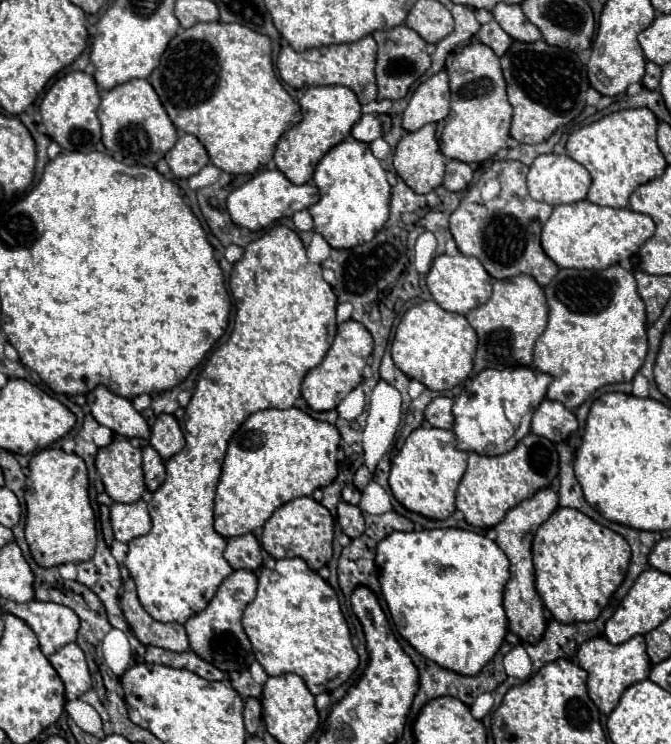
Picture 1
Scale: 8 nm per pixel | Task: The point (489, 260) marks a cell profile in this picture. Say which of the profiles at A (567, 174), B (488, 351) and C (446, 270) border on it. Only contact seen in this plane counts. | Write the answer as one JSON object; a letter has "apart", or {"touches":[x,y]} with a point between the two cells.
{"A":{"touches":[530,194]},"B":{"touches":[518,275]},"C":{"touches":[480,263]}}

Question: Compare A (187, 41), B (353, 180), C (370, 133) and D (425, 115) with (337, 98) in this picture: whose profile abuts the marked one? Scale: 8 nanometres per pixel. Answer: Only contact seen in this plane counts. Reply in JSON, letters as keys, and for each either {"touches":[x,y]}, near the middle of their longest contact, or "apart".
{"A":{"touches":[289,127]},"B":{"touches":[325,153]},"C":{"touches":[353,125]},"D":"apart"}

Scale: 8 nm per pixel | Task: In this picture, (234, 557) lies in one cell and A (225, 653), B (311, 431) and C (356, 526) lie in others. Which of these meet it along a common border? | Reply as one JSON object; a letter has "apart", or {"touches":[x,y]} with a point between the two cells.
{"A":{"touches":[244,569]},"B":{"touches":[241,535]},"C":"apart"}

